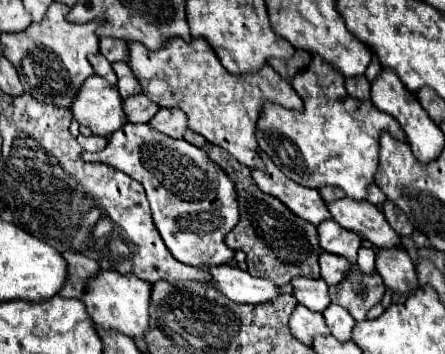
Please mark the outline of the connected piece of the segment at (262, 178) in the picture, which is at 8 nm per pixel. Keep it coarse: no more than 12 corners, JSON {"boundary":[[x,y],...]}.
{"boundary":[[264,153],[252,169],[264,193],[320,225],[330,211],[318,191],[290,181]]}

